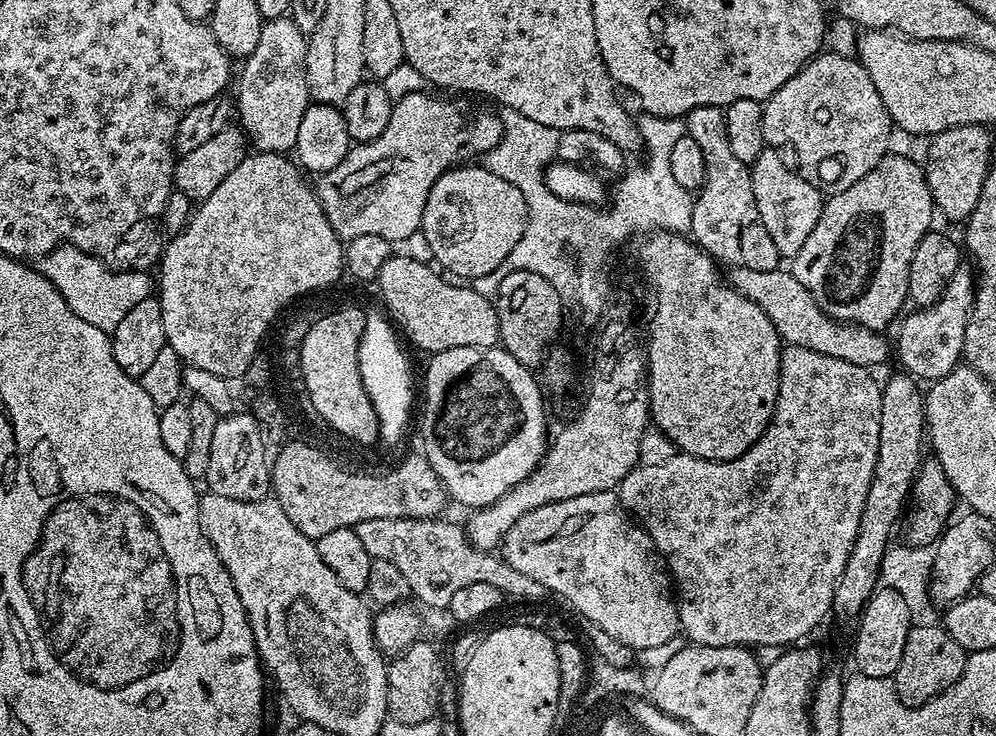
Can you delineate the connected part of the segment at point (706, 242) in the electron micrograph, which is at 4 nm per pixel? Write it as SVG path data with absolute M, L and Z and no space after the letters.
M711 104L698 106L690 110L686 117L686 134L702 146L702 158L706 158L706 178L703 186L695 193L693 202L693 222L690 236L699 244L702 251L708 253L713 260L729 269L744 267L746 270L768 271L781 267L782 257L778 246L774 246L774 238L762 226L762 218L758 214L758 202L754 202L754 186L749 165L743 164L734 156L727 138L727 118L723 107Z

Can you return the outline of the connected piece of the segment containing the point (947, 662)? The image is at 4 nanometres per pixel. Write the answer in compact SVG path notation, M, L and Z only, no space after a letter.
M917 623L908 632L906 646L902 650L902 662L898 662L894 677L898 698L911 708L928 703L951 684L958 682L958 678L962 678L968 657L969 653L962 646L958 646L958 642L954 642L954 638L950 638L948 631L939 623Z

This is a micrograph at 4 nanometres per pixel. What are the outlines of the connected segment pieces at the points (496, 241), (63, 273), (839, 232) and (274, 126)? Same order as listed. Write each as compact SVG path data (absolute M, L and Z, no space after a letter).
M463 164L444 172L430 188L421 232L443 271L475 280L499 269L524 233L527 220L525 198L517 187L483 165Z
M65 244L48 253L50 262L38 262L38 271L62 294L64 301L90 326L111 333L153 291L154 284L148 281L149 273L144 270L117 270L107 268L101 260L78 250L73 244Z
M889 154L880 159L878 166L874 166L866 178L858 178L854 186L846 186L846 190L831 193L824 201L818 226L810 230L810 238L806 238L802 250L791 257L790 271L794 278L806 286L818 306L833 319L884 330L896 315L901 315L900 307L908 300L910 262L914 258L914 250L918 250L918 242L934 224L932 195L924 168L918 164L910 157Z
M282 15L265 23L262 38L258 38L258 46L254 46L252 53L243 61L244 69L240 72L240 85L236 88L236 108L240 111L238 121L240 128L255 151L286 154L295 147L298 129L302 124L302 114L310 103L304 69L307 53L308 41L302 30L294 26L291 18Z

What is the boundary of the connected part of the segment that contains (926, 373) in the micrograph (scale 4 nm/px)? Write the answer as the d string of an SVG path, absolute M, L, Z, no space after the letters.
M961 266L954 270L954 278L946 286L946 290L929 308L912 310L908 317L903 317L904 325L900 328L900 337L894 342L894 352L900 355L899 367L917 381L931 382L941 380L950 374L961 363L964 354L966 326L972 317L972 307L976 301L977 281L971 267Z

